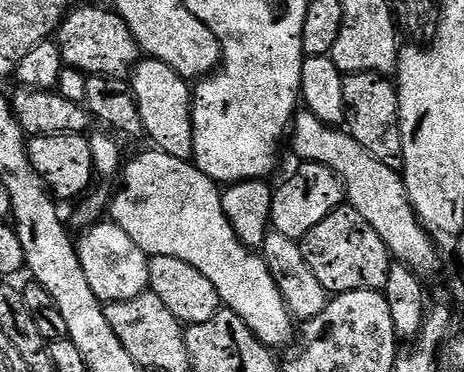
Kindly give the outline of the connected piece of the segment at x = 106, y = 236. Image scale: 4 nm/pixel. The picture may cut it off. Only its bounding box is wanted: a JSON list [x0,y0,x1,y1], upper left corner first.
[76,221,150,305]

